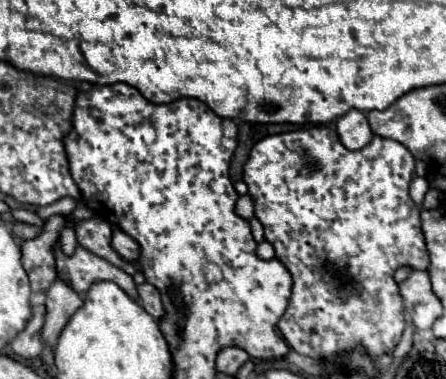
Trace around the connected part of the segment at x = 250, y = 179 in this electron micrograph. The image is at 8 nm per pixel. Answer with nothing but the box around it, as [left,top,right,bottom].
[242,125,430,359]

